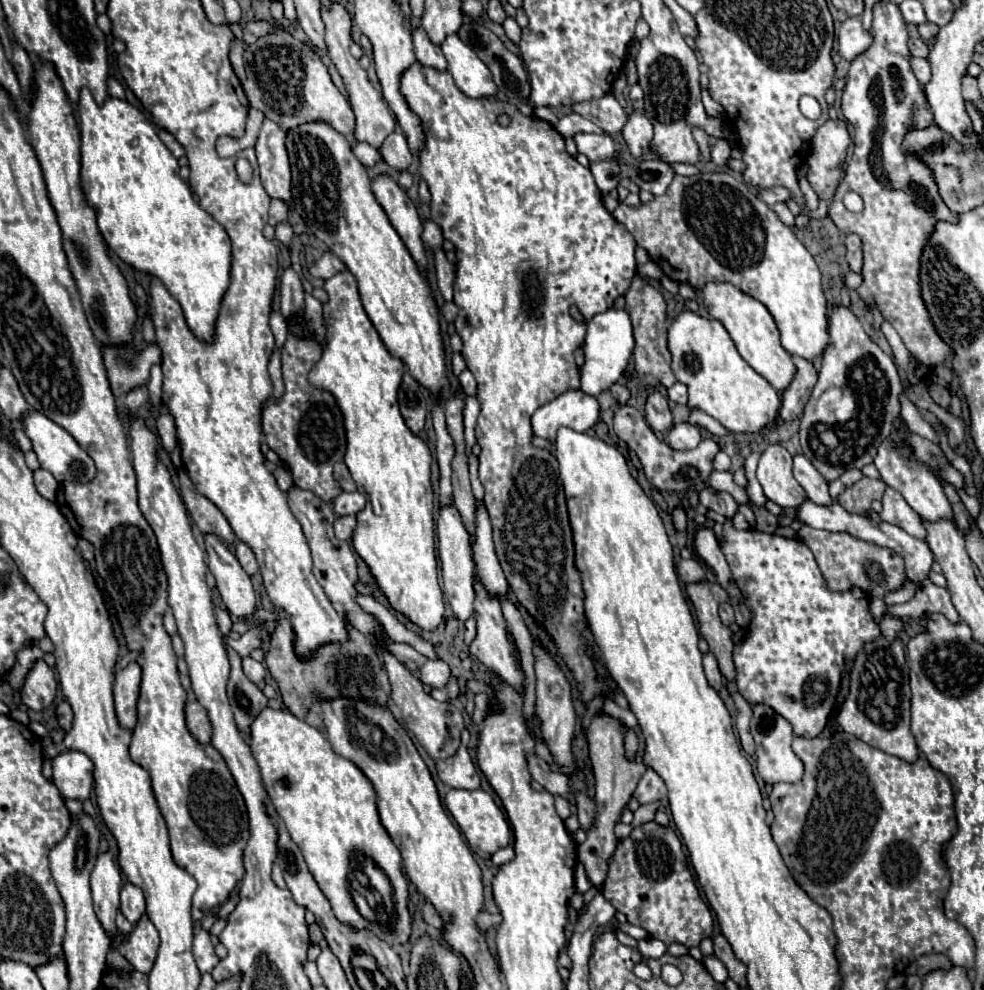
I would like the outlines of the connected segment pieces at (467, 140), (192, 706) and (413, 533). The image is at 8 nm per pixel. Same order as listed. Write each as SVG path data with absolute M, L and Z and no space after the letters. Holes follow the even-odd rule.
M414 63L402 75L400 87L402 87L402 95L406 97L410 109L422 119L424 131L426 131L426 147L424 147L424 151L420 155L420 173L422 173L422 179L428 183L428 189L432 193L432 203L430 203L432 221L442 229L444 239L450 239L454 243L454 247L456 247L458 261L456 261L456 277L454 277L454 303L458 307L458 315L456 315L454 327L456 327L456 333L460 335L460 339L464 343L462 357L466 359L466 365L468 365L468 369L472 371L472 375L476 377L476 383L478 383L478 395L476 397L478 397L478 401L482 405L482 411L478 415L478 425L476 425L476 439L478 439L478 445L482 447L482 453L480 453L480 483L484 485L484 505L488 509L492 529L494 529L496 557L498 557L498 561L502 565L508 587L514 591L518 603L528 611L528 615L534 617L534 621L538 625L542 625L542 629L552 637L552 641L554 641L554 645L558 649L558 655L562 657L566 667L572 671L574 679L578 681L580 701L584 705L588 705L596 695L606 695L606 691L610 687L616 687L616 685L614 685L612 679L598 679L596 665L598 663L604 665L604 661L600 657L600 649L598 649L596 641L592 639L592 631L590 631L588 621L584 617L584 591L582 591L582 579L578 575L578 569L574 567L572 527L570 527L570 521L568 521L562 481L560 481L560 475L558 475L558 461L550 451L544 451L544 449L538 449L538 447L532 445L534 431L532 431L532 425L530 425L530 417L538 407L542 407L548 401L556 399L564 391L580 387L580 371L578 371L578 365L574 361L574 351L584 343L586 323L574 321L570 317L568 309L570 309L570 305L576 305L586 319L592 319L594 315L606 311L620 295L626 295L626 289L630 289L630 283L636 277L636 259L634 259L636 241L630 235L630 231L626 231L626 227L622 223L618 223L606 211L606 207L602 203L600 189L596 187L590 169L582 167L572 155L568 155L562 135L550 123L546 123L546 121L542 121L538 117L534 117L534 119L526 117L510 103L502 103L502 101L496 101L496 99L470 99L454 85L448 71L436 71L436 69L424 67L420 63ZM502 113L506 113L510 117L508 127L502 127L498 123L498 117ZM588 649L592 649L594 655L588 655L586 653Z
M188 701L186 703L186 725L190 733L200 741L200 743L210 743L212 739L212 723L208 719L206 709L198 701Z
M338 273L324 281L324 289L328 291L328 303L324 305L324 321L326 321L326 347L322 359L312 367L308 379L312 385L320 389L328 389L344 415L346 425L346 465L358 485L358 491L366 495L368 509L360 511L358 525L352 535L352 545L356 553L368 565L376 585L386 595L390 607L402 613L408 621L416 623L422 631L436 631L444 617L444 595L438 583L438 563L436 563L436 533L434 533L434 493L430 483L430 463L432 455L426 443L412 435L406 427L400 409L396 391L404 373L404 363L398 357L392 357L386 345L382 343L376 327L366 315L358 285L352 273Z

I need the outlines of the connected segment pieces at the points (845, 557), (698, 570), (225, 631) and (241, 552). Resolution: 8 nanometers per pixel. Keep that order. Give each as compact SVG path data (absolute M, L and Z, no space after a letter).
M802 527L798 531L798 537L814 553L816 563L822 569L832 591L848 591L852 587L860 587L868 591L872 597L884 597L886 593L896 591L906 581L904 561L892 549L882 549L878 545L864 543L856 537L850 537L848 533L830 533L812 527Z
M680 559L680 563L678 563L676 569L678 569L678 577L684 583L698 583L698 581L706 579L704 567L696 559Z
M215 606L215 617L222 636L227 637L232 627L232 620L229 612L226 609L223 610L220 607Z
M238 541L238 543L236 543L236 559L240 561L240 565L244 567L244 571L246 571L250 577L258 573L256 557L254 557L252 549L250 549L246 543L242 543L242 541Z

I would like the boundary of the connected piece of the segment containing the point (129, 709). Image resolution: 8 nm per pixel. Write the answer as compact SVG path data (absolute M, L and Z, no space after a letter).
M128 663L122 671L116 673L114 681L114 703L116 703L116 715L120 725L134 729L136 725L136 705L140 695L140 683L142 683L142 669L138 663Z

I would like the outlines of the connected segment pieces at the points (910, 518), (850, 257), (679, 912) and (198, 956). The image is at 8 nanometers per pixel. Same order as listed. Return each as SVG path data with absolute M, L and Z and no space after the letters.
M888 487L882 497L880 519L902 527L906 533L910 533L916 539L922 539L922 541L926 539L926 527L924 527L922 517L906 503L902 493L894 491L892 487Z
M846 235L846 261L854 273L862 269L862 241L858 235Z
M652 821L644 823L642 827L636 827L626 839L620 839L610 861L608 877L602 885L602 895L616 907L616 911L628 917L628 923L646 929L650 937L660 939L666 945L682 943L690 949L698 947L702 939L712 937L712 927L714 927L712 913L696 889L692 873L686 867L686 855L682 851L682 843L672 827L660 827L658 823Z
M200 931L194 937L194 959L202 973L210 973L218 965L218 955L214 953L214 945L210 941L208 931Z

